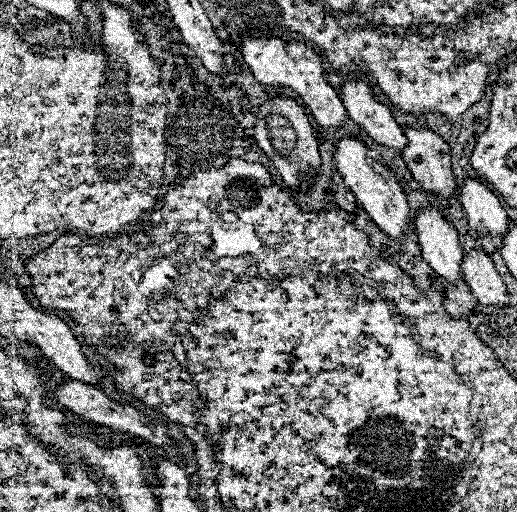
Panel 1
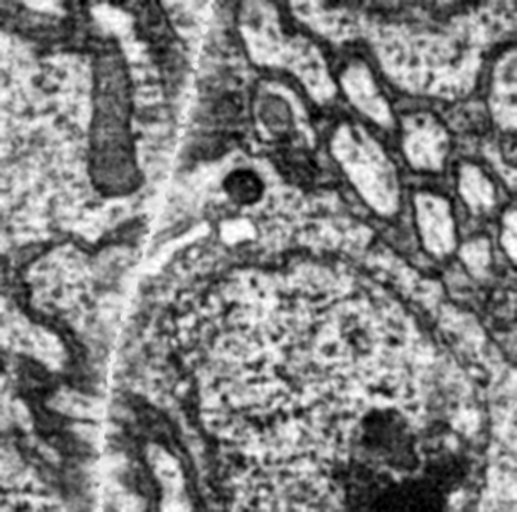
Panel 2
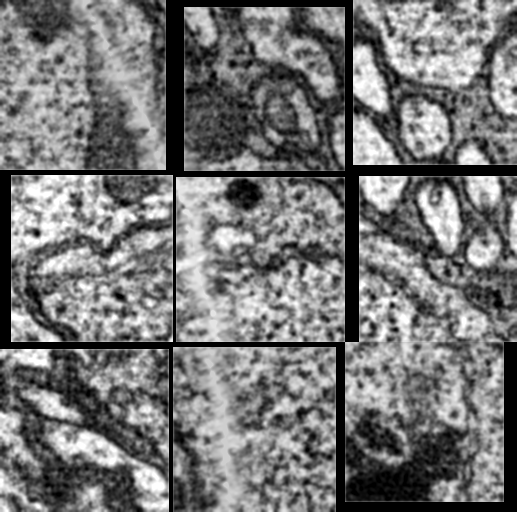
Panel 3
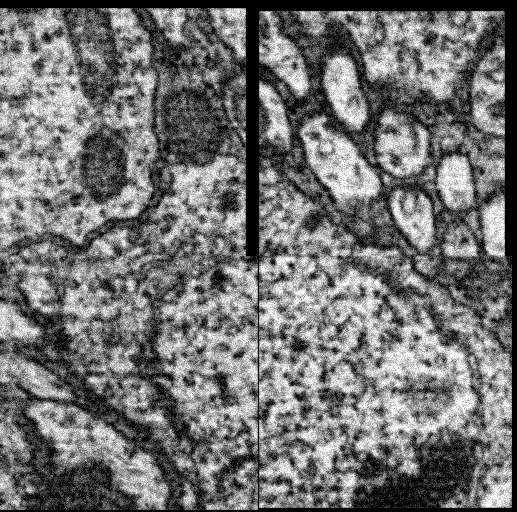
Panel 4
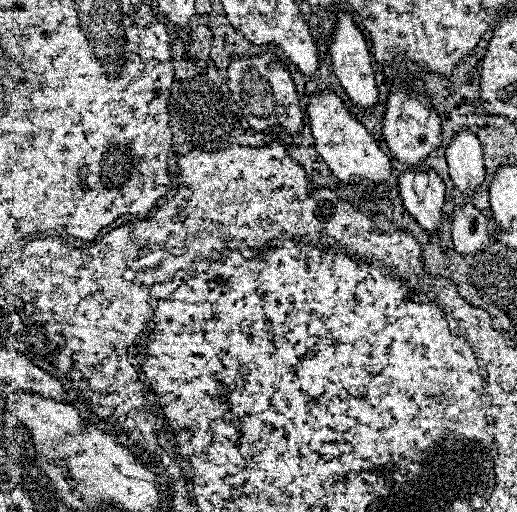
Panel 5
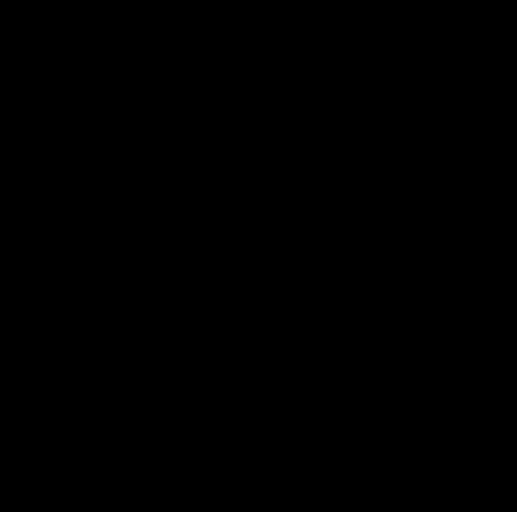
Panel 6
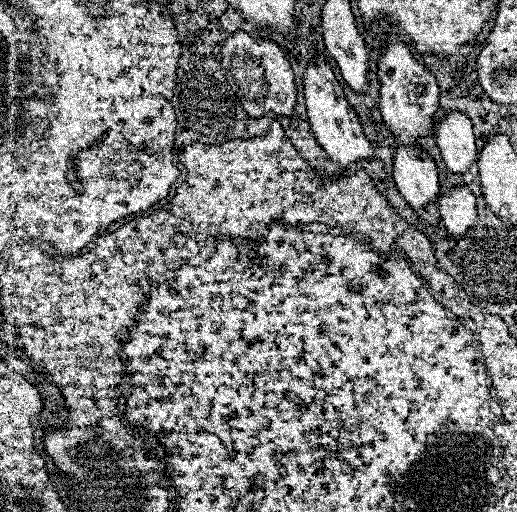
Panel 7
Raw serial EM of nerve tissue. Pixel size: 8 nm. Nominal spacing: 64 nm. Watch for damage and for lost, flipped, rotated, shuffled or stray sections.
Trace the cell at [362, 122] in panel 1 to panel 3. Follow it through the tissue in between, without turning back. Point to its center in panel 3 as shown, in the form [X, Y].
[360, 70]

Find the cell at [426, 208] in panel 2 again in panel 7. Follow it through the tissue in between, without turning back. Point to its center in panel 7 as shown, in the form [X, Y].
[416, 176]

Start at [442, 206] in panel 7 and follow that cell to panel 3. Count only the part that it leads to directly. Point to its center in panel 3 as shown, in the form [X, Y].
[483, 252]

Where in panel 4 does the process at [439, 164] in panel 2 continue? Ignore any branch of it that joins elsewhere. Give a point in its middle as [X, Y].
[403, 148]

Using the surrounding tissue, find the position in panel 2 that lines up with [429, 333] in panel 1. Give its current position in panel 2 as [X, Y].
[430, 326]

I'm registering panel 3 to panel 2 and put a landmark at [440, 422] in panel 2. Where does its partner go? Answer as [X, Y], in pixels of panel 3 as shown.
[424, 412]

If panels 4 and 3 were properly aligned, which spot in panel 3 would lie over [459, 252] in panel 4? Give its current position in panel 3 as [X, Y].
[483, 239]

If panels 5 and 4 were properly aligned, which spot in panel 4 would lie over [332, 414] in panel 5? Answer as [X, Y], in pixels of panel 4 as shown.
[326, 410]

